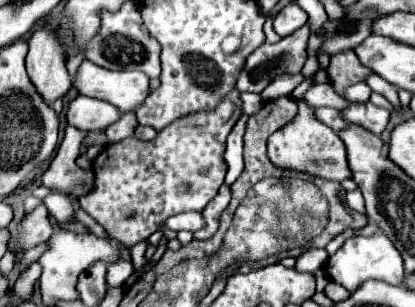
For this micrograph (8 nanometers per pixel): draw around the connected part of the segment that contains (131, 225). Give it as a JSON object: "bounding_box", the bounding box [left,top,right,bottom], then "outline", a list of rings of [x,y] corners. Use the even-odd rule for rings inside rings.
{"bounding_box":[81,90,241,248],"outline":[[[233,90],[217,110],[179,118],[151,142],[123,138],[107,144],[93,160],[95,186],[87,196],[81,196],[81,210],[127,248],[165,228],[169,216],[191,210],[201,212],[223,184],[227,170],[223,162],[225,140],[235,126],[229,122],[237,122],[241,114],[241,98]]]}

